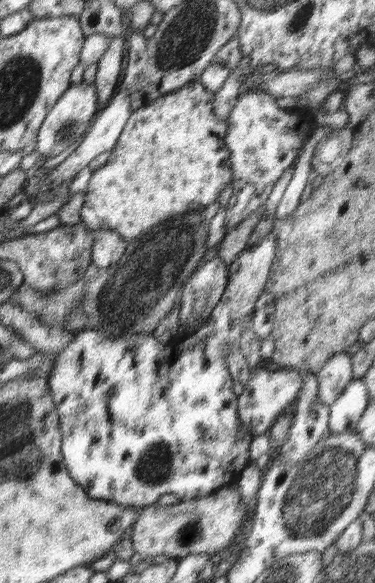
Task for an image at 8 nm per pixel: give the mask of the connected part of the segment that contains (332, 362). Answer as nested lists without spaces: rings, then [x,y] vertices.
[[[345,351],[334,355],[316,373],[318,380],[318,395],[320,401],[327,407],[341,395],[343,389],[355,377],[352,371],[352,359]]]

